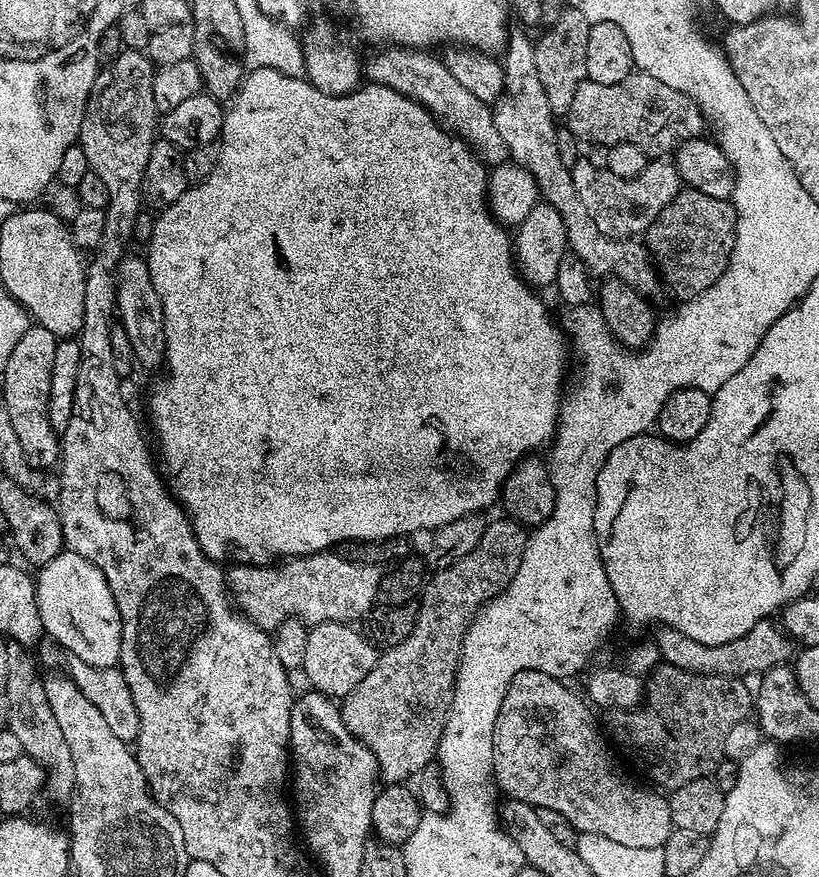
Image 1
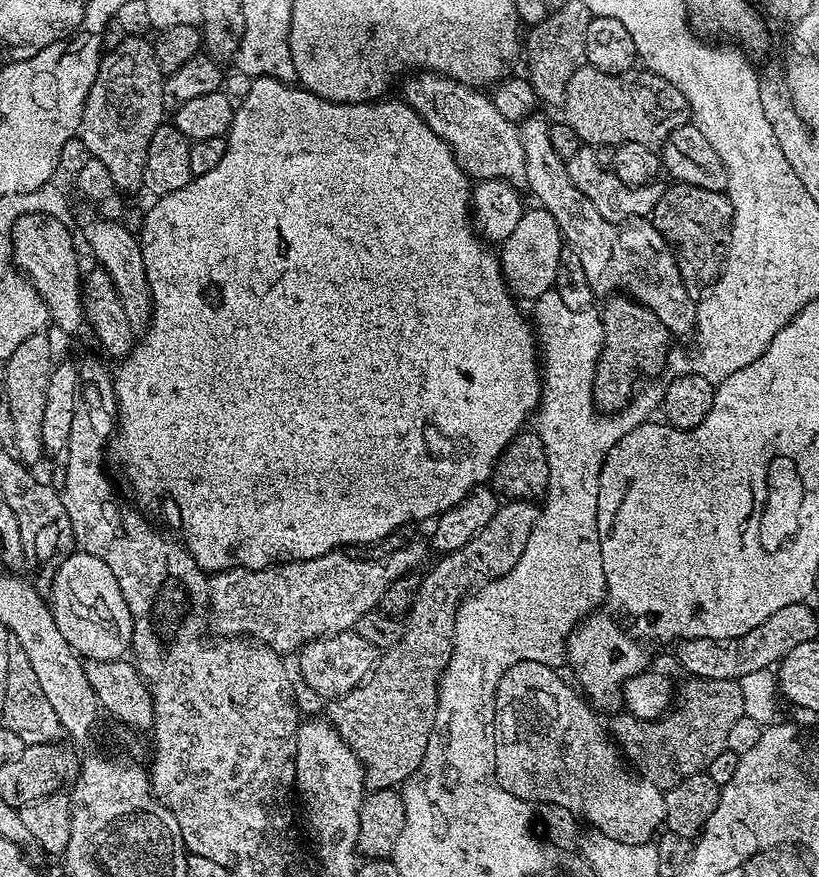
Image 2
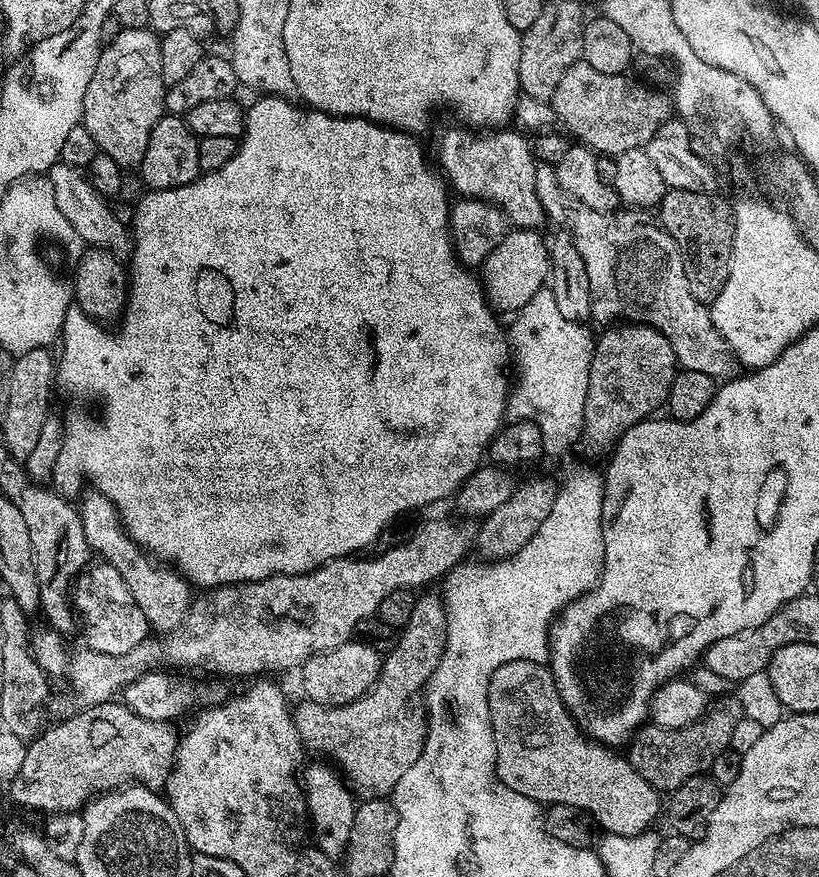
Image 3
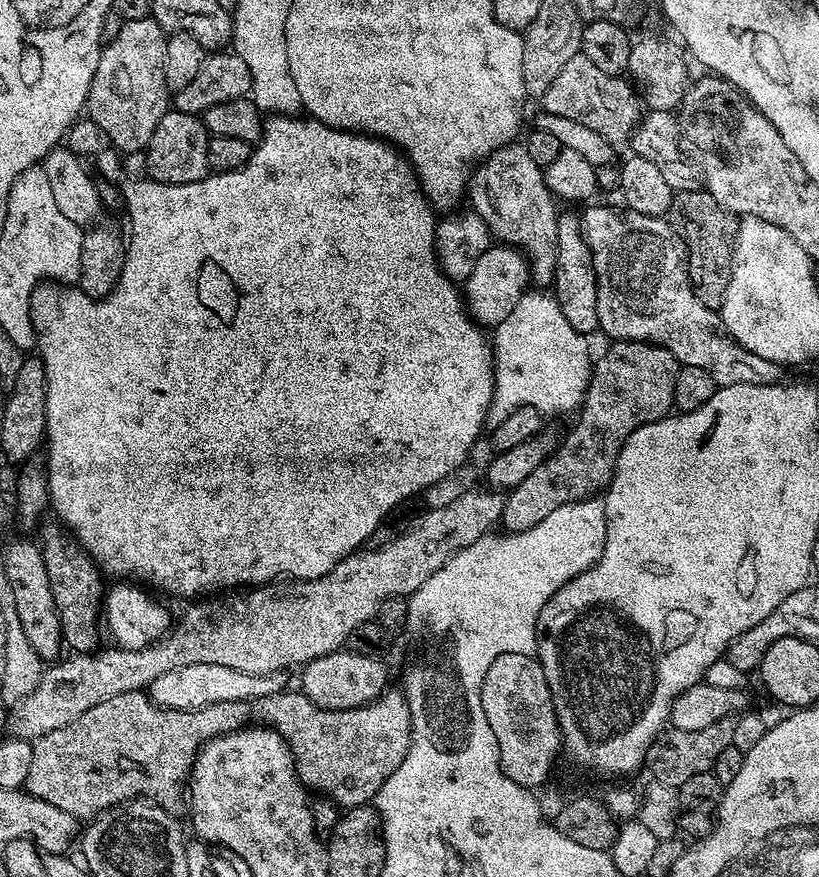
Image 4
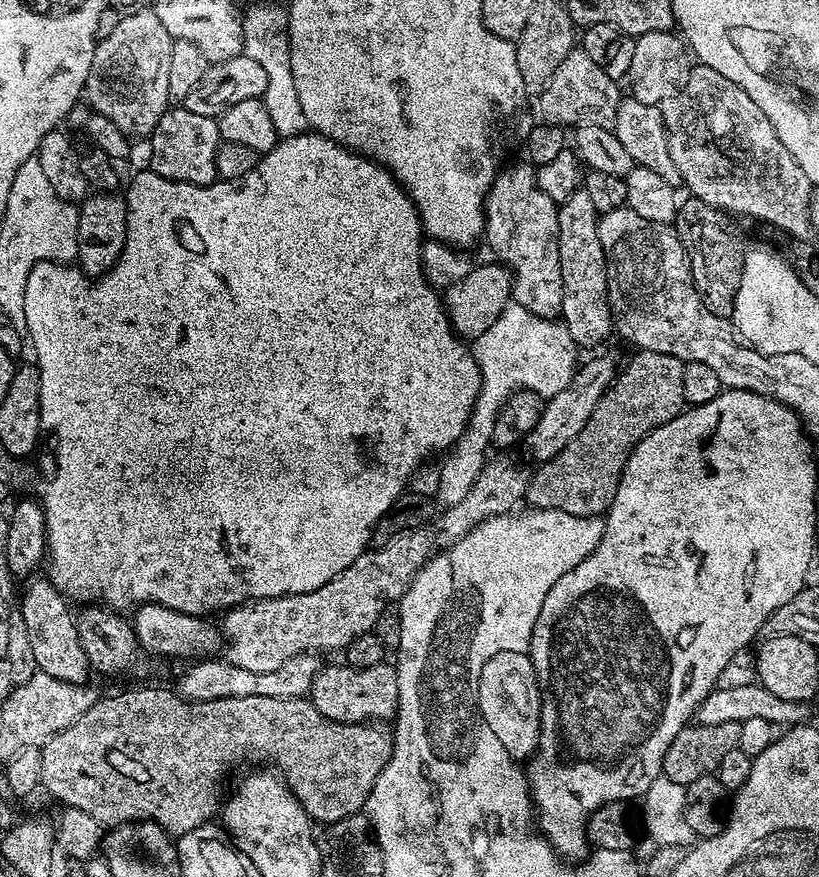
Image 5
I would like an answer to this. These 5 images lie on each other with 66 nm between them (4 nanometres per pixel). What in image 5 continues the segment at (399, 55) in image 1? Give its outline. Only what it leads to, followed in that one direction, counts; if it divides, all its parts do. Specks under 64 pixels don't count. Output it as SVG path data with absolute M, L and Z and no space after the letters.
M531 163L512 164L497 171L494 182L484 198L484 234L488 248L495 259L512 273L512 300L520 303L530 312L547 318L560 316L560 307L564 297L562 286L562 258L560 257L560 235L558 234L557 201L550 198L538 186L536 168Z

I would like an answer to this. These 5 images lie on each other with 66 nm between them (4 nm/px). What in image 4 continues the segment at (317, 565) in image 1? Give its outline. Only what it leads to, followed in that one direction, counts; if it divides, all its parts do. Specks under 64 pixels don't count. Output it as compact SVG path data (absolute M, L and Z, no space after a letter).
M496 490L491 494L493 496L487 496L484 492L464 492L457 500L430 509L405 536L393 535L380 548L357 550L317 580L288 578L283 582L252 586L235 594L224 594L221 600L204 598L189 603L192 605L185 610L181 620L179 617L168 635L142 650L110 646L106 652L100 650L95 654L69 655L69 660L64 658L45 667L44 677L36 689L9 711L12 712L8 716L8 728L12 731L9 733L17 740L35 742L50 730L58 730L86 714L86 710L98 706L98 702L114 698L114 694L144 692L152 685L154 678L166 674L166 670L178 670L178 666L210 662L217 666L230 666L230 670L242 670L246 674L270 674L284 672L291 664L303 666L314 658L341 651L347 645L350 634L358 630L362 622L373 619L386 598L411 597L422 586L422 582L426 582L426 578L430 578L430 574L439 570L450 557L457 556L466 546L478 542L478 538L489 535L495 529L492 527L501 523L505 493Z

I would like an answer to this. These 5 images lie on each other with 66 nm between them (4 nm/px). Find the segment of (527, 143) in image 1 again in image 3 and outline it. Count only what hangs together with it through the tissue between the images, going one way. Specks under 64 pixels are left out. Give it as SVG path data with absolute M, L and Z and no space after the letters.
M537 163L536 193L545 217L553 220L557 229L570 234L574 246L578 246L578 254L582 254L582 262L586 262L593 321L597 320L600 326L617 322L648 324L674 346L681 369L702 370L702 374L710 374L717 382L727 382L737 375L738 361L712 325L709 305L694 298L686 278L684 256L665 228L636 210L620 210L615 214L590 210L586 202L578 202L578 198L558 186L558 174L551 164Z

